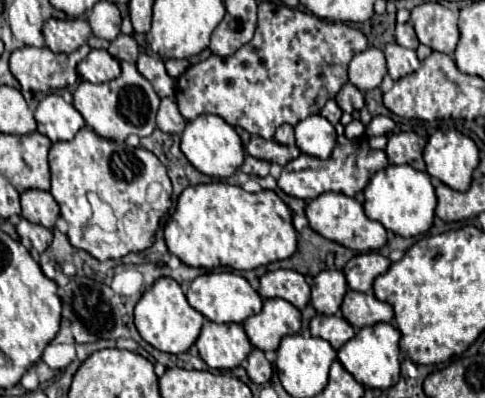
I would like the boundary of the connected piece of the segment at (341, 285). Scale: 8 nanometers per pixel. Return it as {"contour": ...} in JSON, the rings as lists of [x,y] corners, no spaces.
{"contour":[[[323,270],[313,278],[311,284],[311,306],[319,314],[337,314],[343,296],[347,292],[347,282],[339,270]]]}

